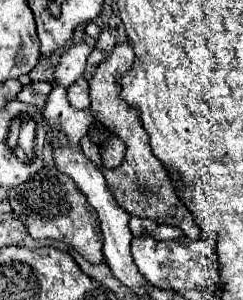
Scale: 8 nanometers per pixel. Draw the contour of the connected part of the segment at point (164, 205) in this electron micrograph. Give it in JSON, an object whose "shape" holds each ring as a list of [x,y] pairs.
{"shape":[[[117,44],[109,58],[103,60],[93,76],[91,84],[91,112],[95,116],[97,122],[101,122],[109,132],[113,132],[115,136],[119,136],[125,142],[125,158],[123,164],[111,172],[105,172],[107,184],[111,188],[111,192],[115,194],[117,202],[131,214],[131,216],[139,216],[139,218],[151,218],[157,224],[169,224],[169,226],[177,226],[187,238],[201,238],[201,230],[195,224],[193,216],[189,214],[189,210],[185,210],[185,206],[181,204],[181,200],[177,198],[175,186],[165,170],[165,166],[161,164],[159,158],[153,156],[151,146],[149,146],[149,138],[147,132],[141,126],[141,120],[137,116],[137,110],[133,110],[125,100],[119,98],[121,92],[121,76],[125,72],[131,70],[135,60],[133,48],[129,44]]]}

